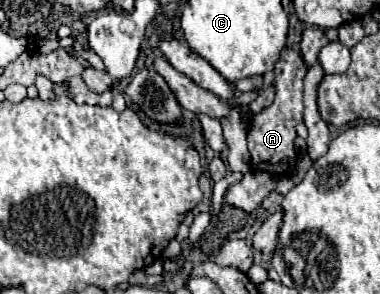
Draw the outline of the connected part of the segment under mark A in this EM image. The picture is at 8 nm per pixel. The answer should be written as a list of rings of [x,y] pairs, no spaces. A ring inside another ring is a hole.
[[[285,48],[281,52],[279,62],[275,64],[275,74],[275,100],[267,110],[253,116],[247,142],[253,166],[257,170],[265,170],[271,174],[287,174],[293,170],[297,158],[293,140],[295,126],[303,120],[303,78],[307,74],[307,66],[299,52]]]

